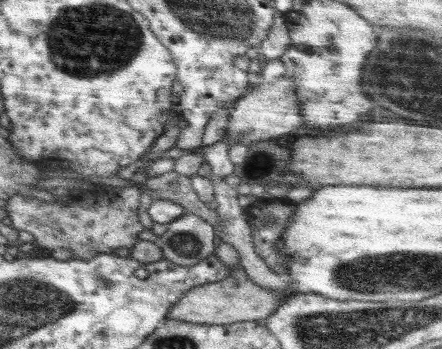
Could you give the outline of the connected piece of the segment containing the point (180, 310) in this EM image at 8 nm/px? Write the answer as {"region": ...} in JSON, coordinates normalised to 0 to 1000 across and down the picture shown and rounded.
{"region":[[[536,768],[516,794],[484,811],[425,831],[405,865],[387,877],[378,914],[423,920],[432,928],[518,931],[532,923],[579,920],[600,914],[627,888],[640,854],[654,854],[672,819],[658,797],[649,797],[654,825],[613,828],[572,811],[550,768]]]}

